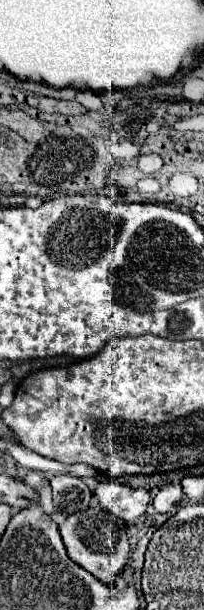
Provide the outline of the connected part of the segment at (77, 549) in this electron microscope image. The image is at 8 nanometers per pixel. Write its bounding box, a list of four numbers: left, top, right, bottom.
[60,506,130,586]

